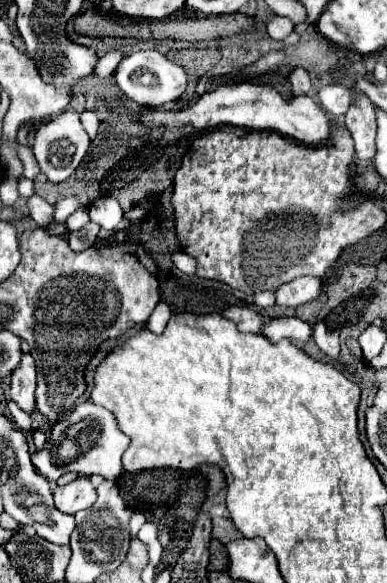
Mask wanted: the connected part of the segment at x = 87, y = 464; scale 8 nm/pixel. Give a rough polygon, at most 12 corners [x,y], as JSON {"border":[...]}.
{"border":[[83,400],[53,426],[31,462],[49,482],[65,472],[115,480],[129,438]]}

